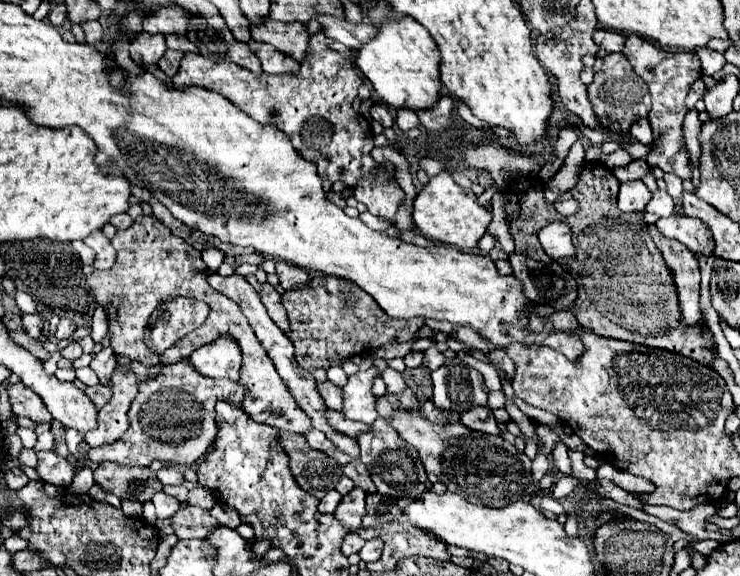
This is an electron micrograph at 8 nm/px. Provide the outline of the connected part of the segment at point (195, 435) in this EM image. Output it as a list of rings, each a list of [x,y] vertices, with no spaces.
[[[189,362],[163,366],[161,374],[145,384],[139,384],[139,394],[129,410],[129,430],[121,436],[123,444],[109,444],[89,450],[89,462],[101,464],[105,460],[125,466],[149,466],[153,460],[173,464],[193,464],[211,448],[217,424],[215,402],[227,400],[241,406],[245,388],[239,382],[209,380],[193,370]]]

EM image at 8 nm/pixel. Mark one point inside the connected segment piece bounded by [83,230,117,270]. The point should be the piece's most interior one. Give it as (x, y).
(98, 241)

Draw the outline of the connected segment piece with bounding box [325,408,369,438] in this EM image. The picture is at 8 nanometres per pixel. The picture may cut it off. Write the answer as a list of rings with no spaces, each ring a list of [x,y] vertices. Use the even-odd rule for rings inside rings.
[[[331,408],[325,410],[325,418],[327,418],[329,426],[333,426],[333,430],[337,430],[337,432],[349,436],[349,438],[357,438],[357,434],[361,434],[361,432],[365,432],[365,430],[369,428],[367,424],[363,424],[363,422],[353,422],[353,420],[345,418],[343,412],[331,410]]]

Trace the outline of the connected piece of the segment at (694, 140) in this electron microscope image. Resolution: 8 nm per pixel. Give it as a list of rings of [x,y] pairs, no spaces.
[[[689,110],[687,116],[685,116],[685,126],[683,126],[683,132],[685,132],[685,144],[687,144],[687,150],[689,150],[689,156],[691,156],[691,162],[695,168],[699,168],[699,156],[701,156],[701,144],[699,144],[699,134],[701,134],[701,120],[697,118],[697,110]]]

